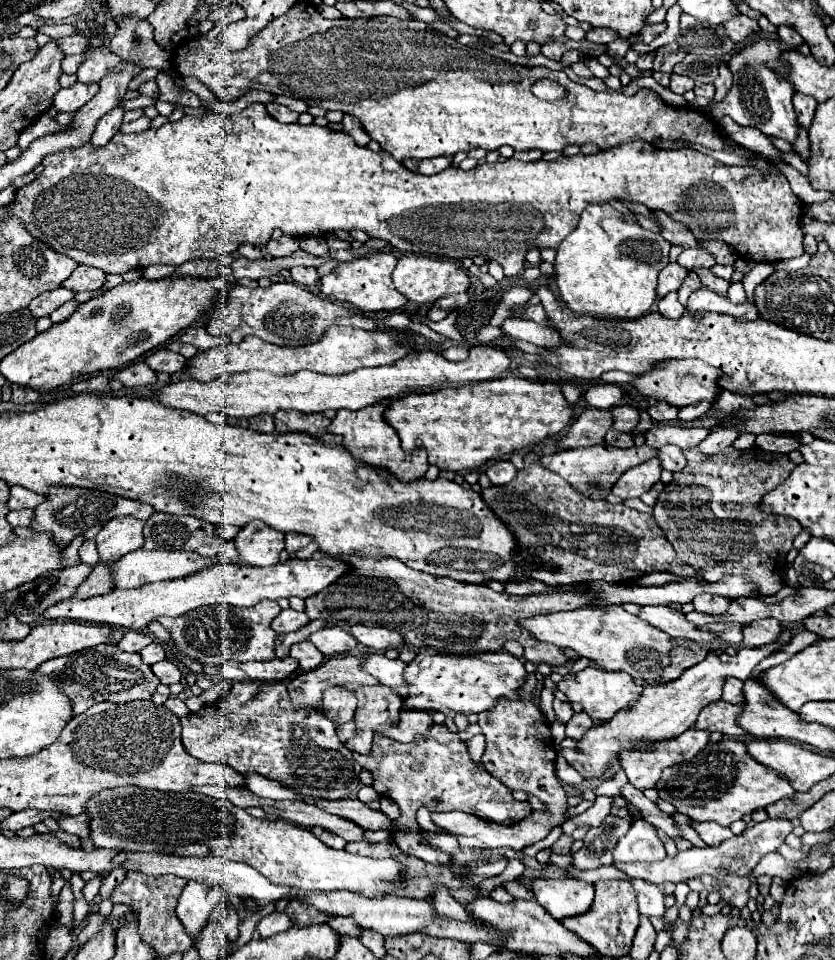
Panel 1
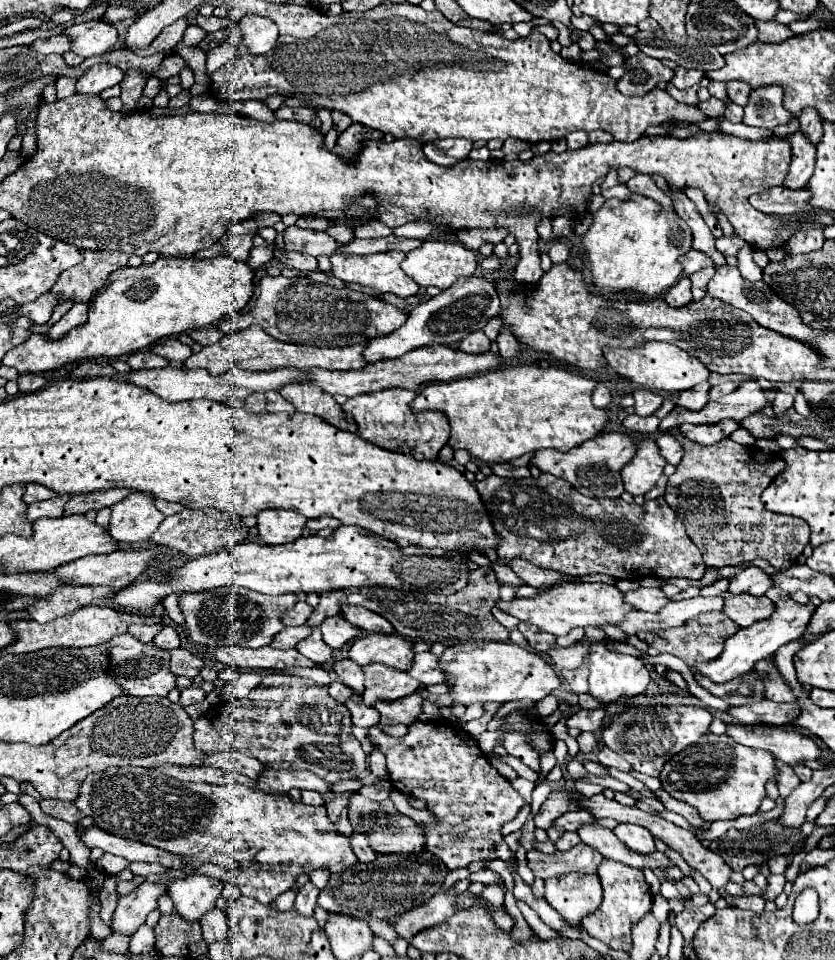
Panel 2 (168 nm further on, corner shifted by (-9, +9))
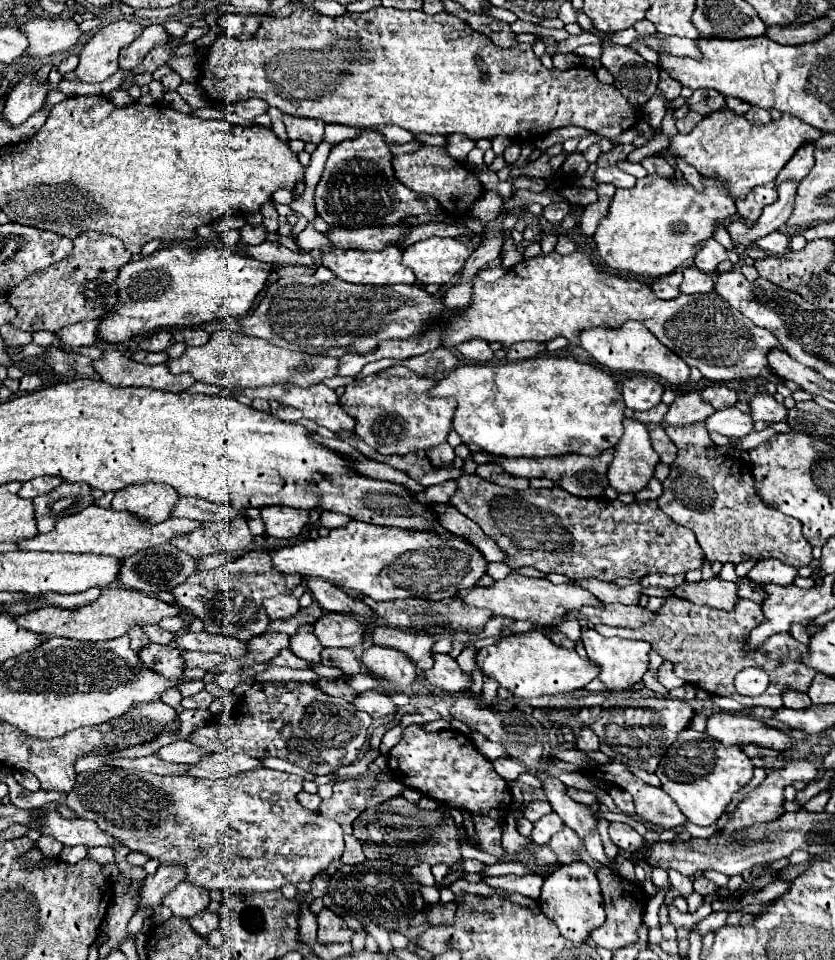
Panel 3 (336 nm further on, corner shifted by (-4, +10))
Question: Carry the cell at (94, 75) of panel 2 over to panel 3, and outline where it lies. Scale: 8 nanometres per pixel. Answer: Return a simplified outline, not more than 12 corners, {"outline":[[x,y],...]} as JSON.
{"outline":[[118,20],[82,48],[74,70],[82,82],[104,82],[118,54],[144,26]]}

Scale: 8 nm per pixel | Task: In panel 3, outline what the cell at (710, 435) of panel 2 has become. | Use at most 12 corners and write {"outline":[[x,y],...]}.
{"outline":[[714,412],[704,426],[724,436],[748,436],[752,414]]}

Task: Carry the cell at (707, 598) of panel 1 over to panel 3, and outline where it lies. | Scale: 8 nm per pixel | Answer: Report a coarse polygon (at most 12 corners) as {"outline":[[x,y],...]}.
{"outline":[[760,560],[748,572],[756,584],[790,584],[796,568]]}

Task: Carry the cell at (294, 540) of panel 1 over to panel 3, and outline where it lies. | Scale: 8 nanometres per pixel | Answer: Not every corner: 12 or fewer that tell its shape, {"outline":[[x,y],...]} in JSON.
{"outline":[[322,512],[320,524],[326,528],[342,528],[348,516]]}

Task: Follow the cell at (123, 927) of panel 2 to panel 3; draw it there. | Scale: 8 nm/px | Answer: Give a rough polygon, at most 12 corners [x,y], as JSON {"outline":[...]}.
{"outline":[[162,864],[144,878],[140,908],[156,908],[162,896],[186,880],[184,868]]}

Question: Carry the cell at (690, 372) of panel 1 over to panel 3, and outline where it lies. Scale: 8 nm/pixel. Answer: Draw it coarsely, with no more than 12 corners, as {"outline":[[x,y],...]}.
{"outline":[[638,322],[582,330],[610,370],[682,386],[690,368]]}

